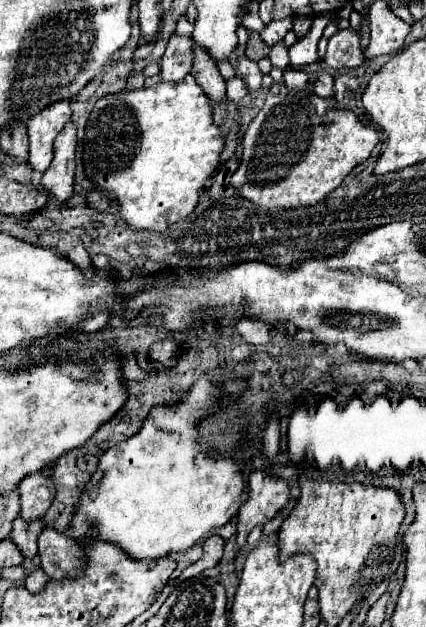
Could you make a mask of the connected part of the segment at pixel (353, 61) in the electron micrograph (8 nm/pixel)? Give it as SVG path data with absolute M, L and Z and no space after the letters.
M352 28L338 30L334 36L330 36L324 62L334 70L356 68L362 64L362 50Z

